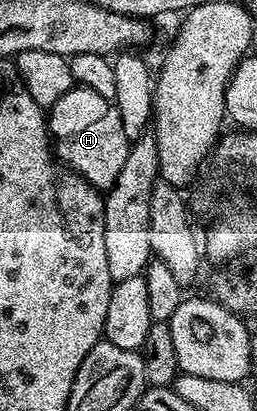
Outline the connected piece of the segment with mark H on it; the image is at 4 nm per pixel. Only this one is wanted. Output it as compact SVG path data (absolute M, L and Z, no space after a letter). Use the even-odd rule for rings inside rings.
M82 86L70 88L49 110L47 131L53 141L53 152L60 164L73 169L100 190L106 190L117 182L125 158L129 158L131 141L121 126L121 114L114 103L101 94Z

